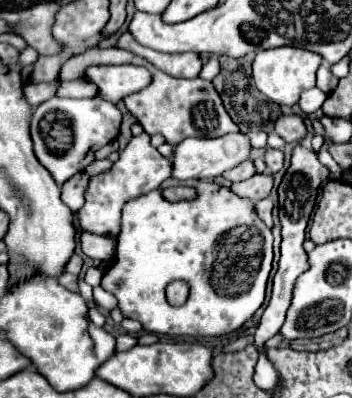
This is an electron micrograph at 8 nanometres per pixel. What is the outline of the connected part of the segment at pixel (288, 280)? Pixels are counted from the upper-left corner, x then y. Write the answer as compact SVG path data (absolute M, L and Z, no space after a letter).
M298 144L292 152L292 162L290 168L286 170L280 186L278 186L278 196L280 196L280 224L282 224L282 254L280 254L280 262L278 262L278 272L274 276L274 288L272 288L272 298L268 308L262 314L262 320L256 328L254 340L258 346L264 344L264 340L272 338L274 334L280 332L284 318L286 318L286 310L290 306L292 300L292 288L296 278L308 270L308 254L304 250L304 234L306 234L306 226L310 220L310 214L314 210L316 204L316 196L318 196L318 186L326 180L326 166L322 166L318 162L318 156L314 150L304 148L302 144Z

